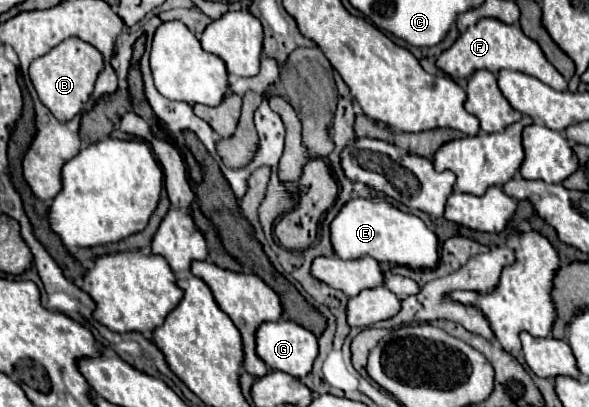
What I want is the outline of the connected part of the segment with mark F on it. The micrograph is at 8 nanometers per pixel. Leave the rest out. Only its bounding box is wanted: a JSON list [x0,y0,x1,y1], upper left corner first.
[436,19,566,91]

